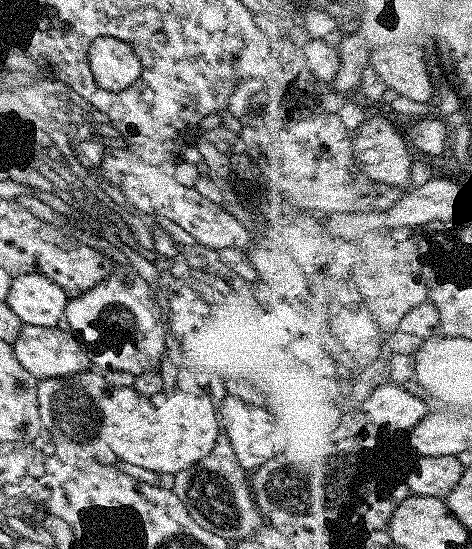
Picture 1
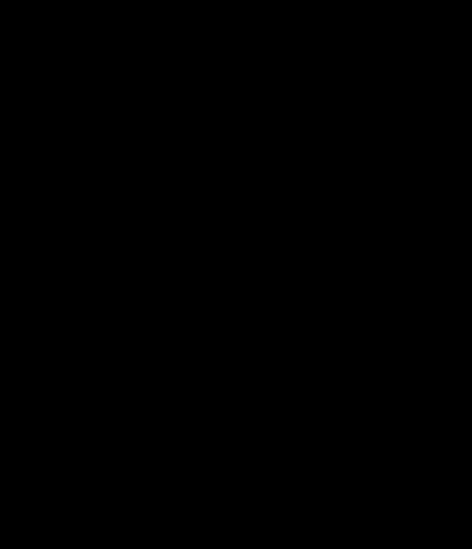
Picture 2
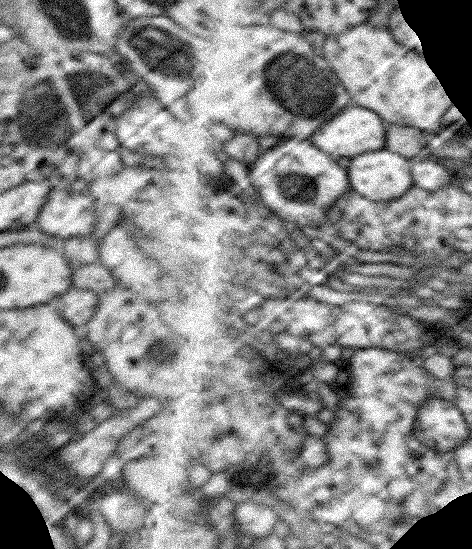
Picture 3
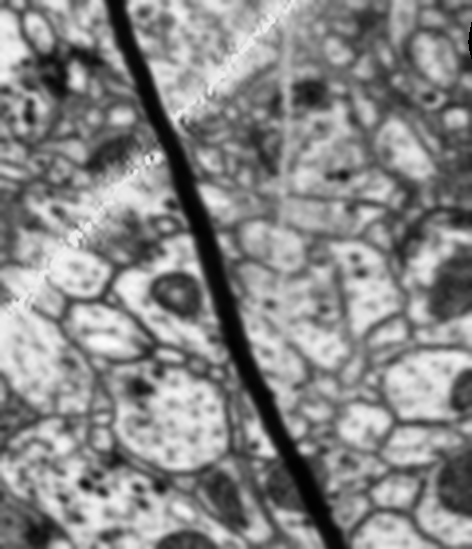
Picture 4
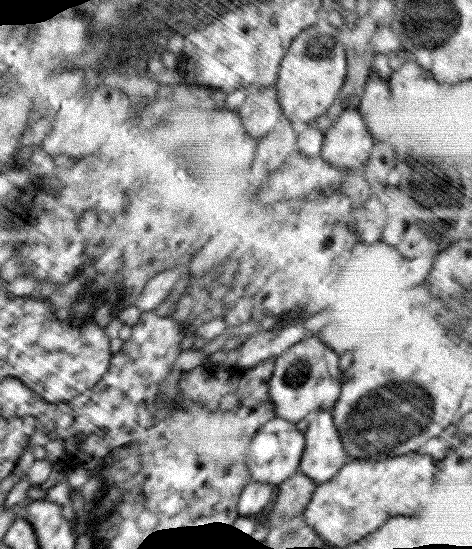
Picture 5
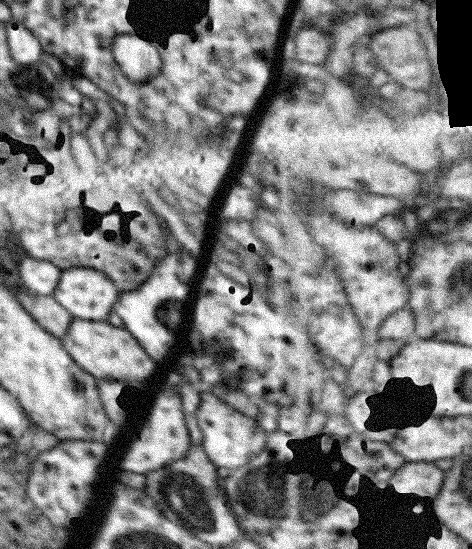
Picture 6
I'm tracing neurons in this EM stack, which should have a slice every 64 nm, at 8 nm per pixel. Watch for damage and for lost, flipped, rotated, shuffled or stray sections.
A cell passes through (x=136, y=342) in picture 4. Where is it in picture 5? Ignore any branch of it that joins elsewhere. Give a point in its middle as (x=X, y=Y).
(x=325, y=455)

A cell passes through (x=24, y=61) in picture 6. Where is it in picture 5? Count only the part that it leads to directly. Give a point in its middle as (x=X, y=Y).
(x=55, y=535)

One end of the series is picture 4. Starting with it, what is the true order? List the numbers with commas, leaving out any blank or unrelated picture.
4, 6, 1, 3, 5

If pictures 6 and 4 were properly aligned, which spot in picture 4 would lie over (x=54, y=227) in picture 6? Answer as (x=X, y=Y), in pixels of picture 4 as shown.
(x=29, y=231)

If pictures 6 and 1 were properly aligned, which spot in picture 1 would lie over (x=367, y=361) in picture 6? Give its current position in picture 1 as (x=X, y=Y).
(x=386, y=356)

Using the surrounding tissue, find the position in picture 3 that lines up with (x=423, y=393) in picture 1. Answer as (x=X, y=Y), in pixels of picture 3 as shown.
(x=46, y=239)

